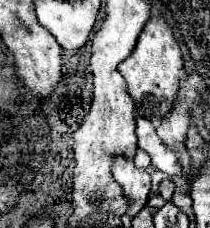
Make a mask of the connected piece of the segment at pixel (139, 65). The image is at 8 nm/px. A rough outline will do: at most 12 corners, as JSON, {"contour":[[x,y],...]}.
{"contour":[[150,17],[118,65],[138,115],[160,125],[174,107],[182,51]]}

